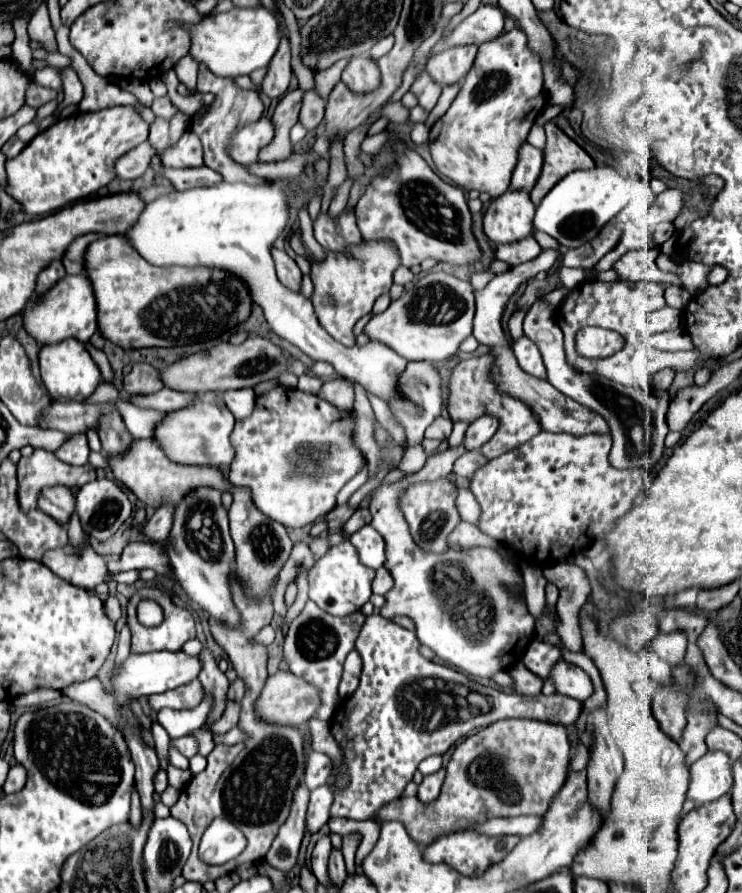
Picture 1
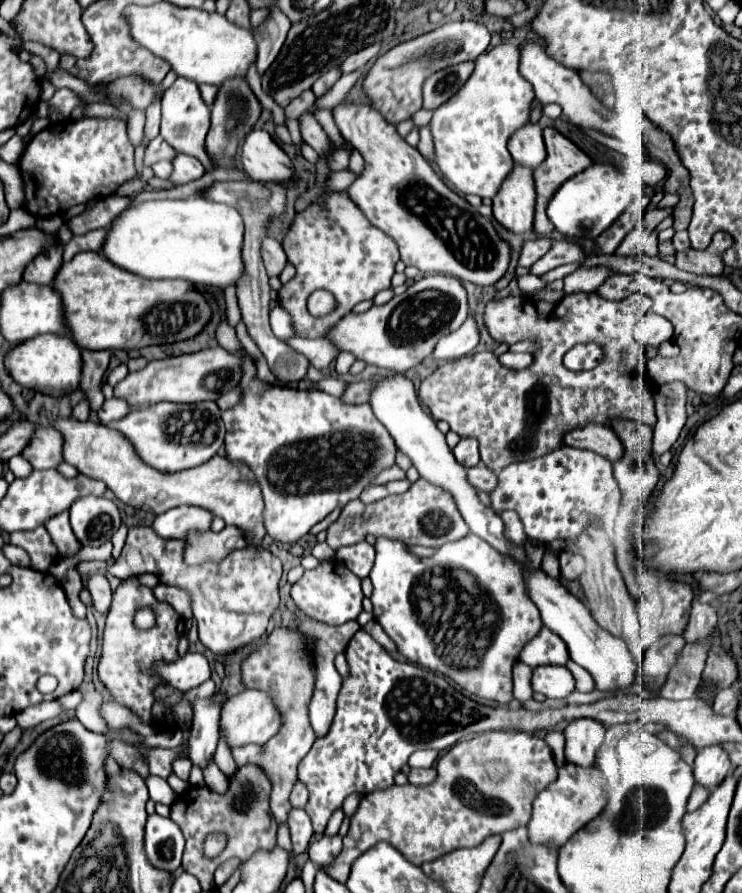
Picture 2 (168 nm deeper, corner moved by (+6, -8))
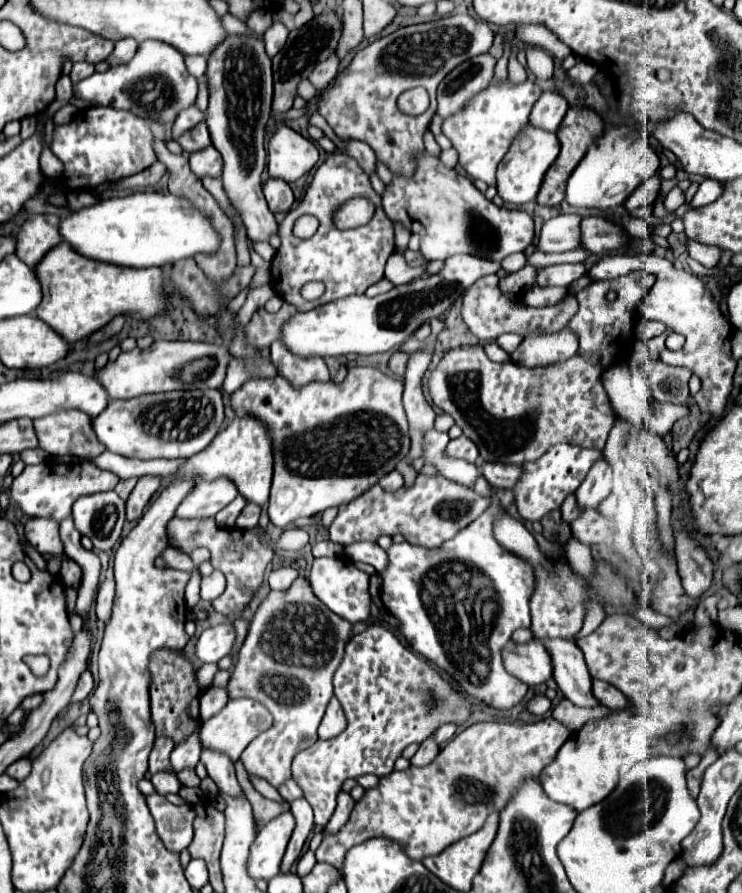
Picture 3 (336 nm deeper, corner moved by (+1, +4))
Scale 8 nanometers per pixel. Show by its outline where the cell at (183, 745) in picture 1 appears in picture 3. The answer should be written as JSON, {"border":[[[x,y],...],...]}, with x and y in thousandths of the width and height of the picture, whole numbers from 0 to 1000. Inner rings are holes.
{"border":[[[248,860],[240,865],[240,871],[245,876],[245,880],[270,880],[270,871],[264,869],[261,860]]]}

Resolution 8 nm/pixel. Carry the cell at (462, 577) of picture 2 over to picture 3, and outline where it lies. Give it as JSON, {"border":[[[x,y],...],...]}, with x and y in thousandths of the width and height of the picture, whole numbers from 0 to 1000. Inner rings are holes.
{"border":[[[671,560],[590,614],[531,607],[520,616],[523,634],[512,641],[512,670],[520,685],[536,694],[536,710],[547,714],[558,730],[606,753],[631,779],[682,795],[712,775],[704,761],[682,753],[677,728],[693,705],[714,703],[714,670],[722,649],[698,623],[687,623],[666,605],[660,587],[666,569],[674,569]]]}

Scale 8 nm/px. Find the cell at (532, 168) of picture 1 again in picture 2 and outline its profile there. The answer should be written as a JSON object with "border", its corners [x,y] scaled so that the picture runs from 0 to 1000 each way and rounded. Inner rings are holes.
{"border":[[[708,139],[708,143],[699,143],[689,157],[686,157],[686,170],[691,175],[691,181],[708,184],[708,186],[726,186],[737,170],[732,159],[732,146],[726,139]]]}

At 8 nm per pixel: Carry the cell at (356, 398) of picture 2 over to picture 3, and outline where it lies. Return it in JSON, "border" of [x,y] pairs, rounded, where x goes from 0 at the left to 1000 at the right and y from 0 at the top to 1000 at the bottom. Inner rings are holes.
{"border":[[[531,394],[526,405],[523,405],[523,412],[534,419],[534,421],[544,421],[544,414],[547,414],[547,403],[550,399],[547,396],[539,396],[539,394]]]}

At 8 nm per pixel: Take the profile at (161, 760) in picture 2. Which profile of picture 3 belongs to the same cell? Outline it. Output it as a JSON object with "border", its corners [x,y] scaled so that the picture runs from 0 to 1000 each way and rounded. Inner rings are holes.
{"border":[[[264,815],[251,829],[240,831],[229,844],[229,856],[237,865],[243,865],[245,860],[261,860],[270,851],[270,840],[272,840],[272,833],[270,833],[270,815]]]}

